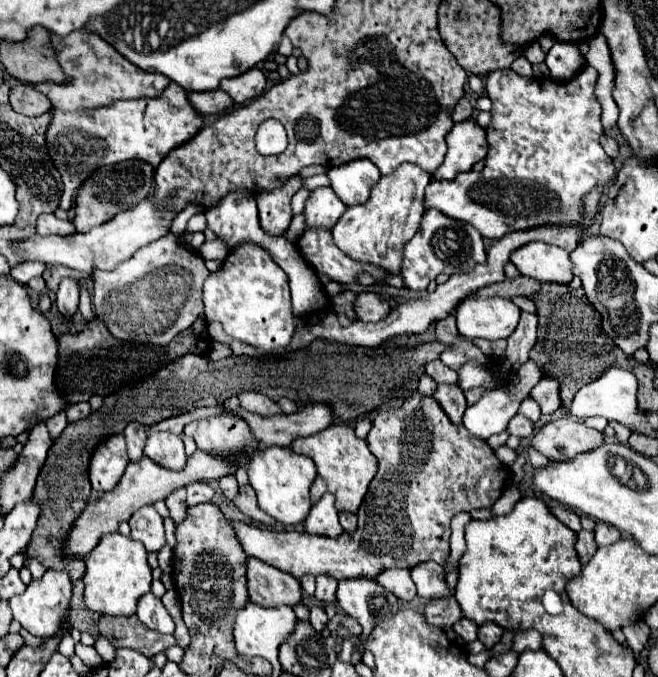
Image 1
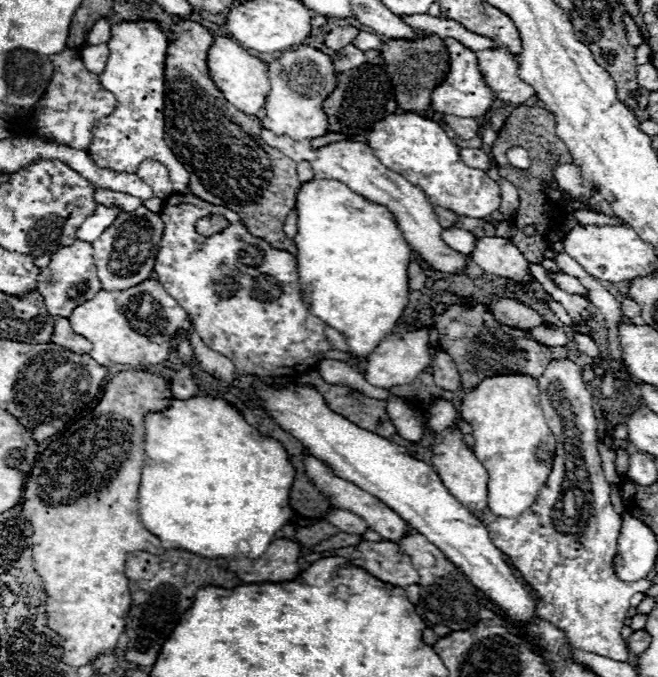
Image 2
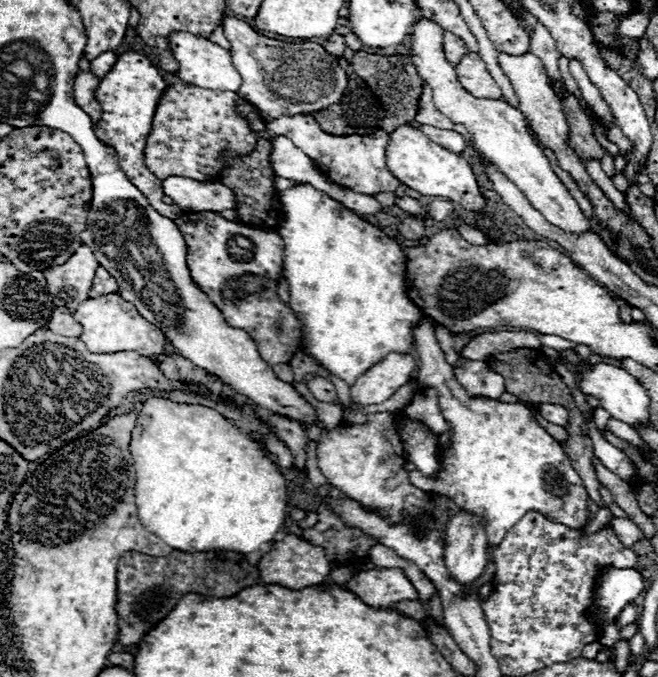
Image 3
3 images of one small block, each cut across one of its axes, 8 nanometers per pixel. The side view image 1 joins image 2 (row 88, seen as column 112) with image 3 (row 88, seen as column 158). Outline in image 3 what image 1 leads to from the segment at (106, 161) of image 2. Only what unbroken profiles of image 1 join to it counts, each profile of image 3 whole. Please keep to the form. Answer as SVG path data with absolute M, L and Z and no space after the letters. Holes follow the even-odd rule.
M134 50L124 52L122 56L118 56L114 70L110 70L110 74L106 74L106 78L100 78L100 84L94 90L94 98L102 106L102 120L98 124L94 124L94 130L96 130L98 138L102 138L102 142L106 142L108 146L114 146L124 174L130 178L130 182L134 182L134 186L138 186L138 190L142 190L142 194L146 194L148 202L162 216L176 220L182 214L182 208L178 208L176 204L162 202L162 198L164 198L162 180L158 180L146 168L146 154L144 154L146 138L152 130L152 118L156 112L156 104L158 104L164 88L166 88L166 82L162 80L160 72L154 68L154 64L146 56L142 56Z

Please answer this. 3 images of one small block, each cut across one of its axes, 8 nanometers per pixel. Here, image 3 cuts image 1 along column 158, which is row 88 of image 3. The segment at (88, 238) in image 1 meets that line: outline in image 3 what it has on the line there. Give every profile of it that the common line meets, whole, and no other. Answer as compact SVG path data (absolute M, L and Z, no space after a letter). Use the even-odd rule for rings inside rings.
M174 32L168 36L168 46L178 62L178 76L182 82L198 86L198 88L208 88L208 90L238 92L242 78L240 78L238 70L234 70L234 66L232 66L230 52L222 50L218 44L212 44L210 40L188 34L188 32Z

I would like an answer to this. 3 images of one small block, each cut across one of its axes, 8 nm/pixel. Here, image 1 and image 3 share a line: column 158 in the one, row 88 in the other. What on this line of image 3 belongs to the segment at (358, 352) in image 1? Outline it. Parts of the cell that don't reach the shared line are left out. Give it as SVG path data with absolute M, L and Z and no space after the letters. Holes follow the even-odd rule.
M354 52L352 58L352 70L370 86L370 90L380 98L386 116L382 118L382 130L388 134L402 126L410 124L414 116L418 114L418 98L422 94L422 78L416 72L416 66L412 64L410 56L378 56L378 54L366 54L366 52Z

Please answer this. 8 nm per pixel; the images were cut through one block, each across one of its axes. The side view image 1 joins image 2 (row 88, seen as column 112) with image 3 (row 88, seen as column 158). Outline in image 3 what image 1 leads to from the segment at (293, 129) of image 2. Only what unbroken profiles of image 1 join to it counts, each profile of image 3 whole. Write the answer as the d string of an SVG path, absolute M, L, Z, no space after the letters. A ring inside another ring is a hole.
M224 16L222 28L232 46L232 64L242 76L242 86L238 94L258 108L262 120L270 122L280 116L318 112L342 98L348 76L338 60L328 54L320 44L290 44L266 38L234 16Z

